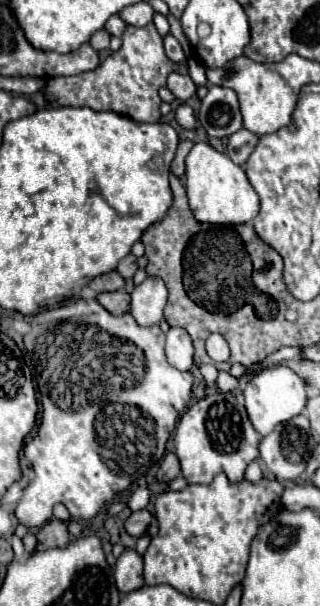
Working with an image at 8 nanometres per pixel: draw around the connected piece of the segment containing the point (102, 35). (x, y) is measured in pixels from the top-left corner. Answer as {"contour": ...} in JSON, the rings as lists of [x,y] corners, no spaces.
{"contour":[[[98,30],[98,32],[94,32],[92,38],[90,38],[90,46],[92,46],[94,50],[98,50],[98,52],[108,50],[108,46],[110,46],[110,34],[108,34],[106,30]]]}

